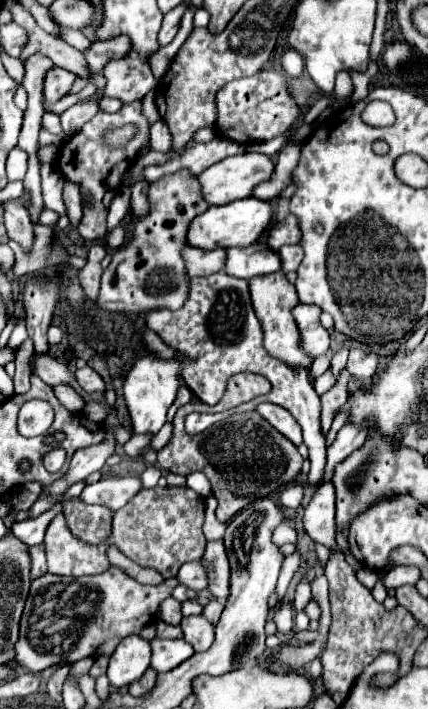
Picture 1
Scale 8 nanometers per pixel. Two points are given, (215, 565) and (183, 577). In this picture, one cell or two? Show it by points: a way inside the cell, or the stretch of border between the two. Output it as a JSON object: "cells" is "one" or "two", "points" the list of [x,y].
{"cells":"two","points":[[201,560],[202,566],[205,568],[207,588]]}

